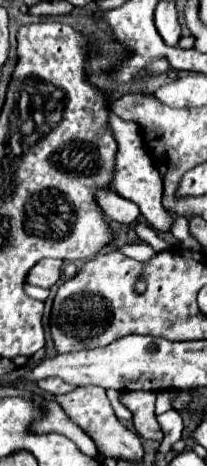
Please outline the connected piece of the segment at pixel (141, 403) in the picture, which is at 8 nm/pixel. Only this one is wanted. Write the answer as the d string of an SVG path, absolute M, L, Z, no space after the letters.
M125 392L123 404L133 412L133 424L139 436L163 440L163 432L155 420L155 396L141 396L141 392Z

